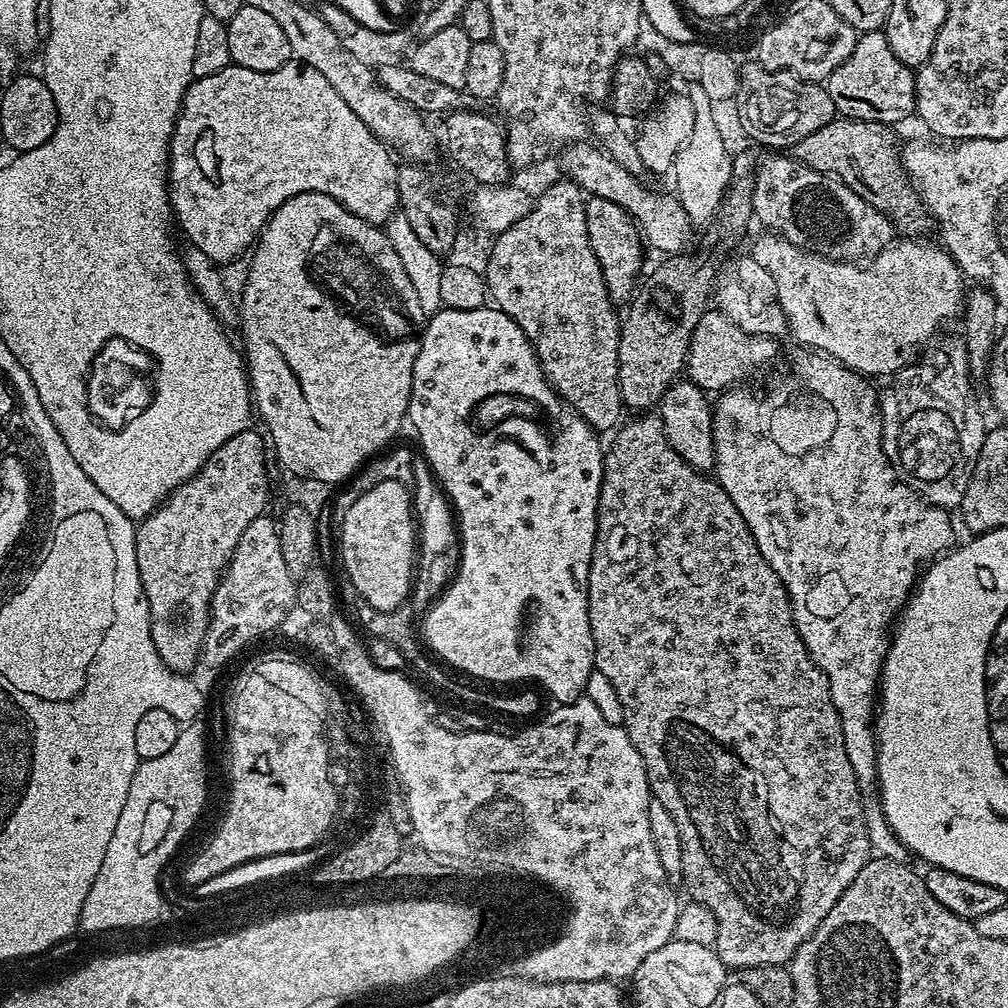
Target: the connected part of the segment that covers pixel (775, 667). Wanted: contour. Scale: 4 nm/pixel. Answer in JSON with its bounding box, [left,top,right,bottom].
[588,414,873,970]

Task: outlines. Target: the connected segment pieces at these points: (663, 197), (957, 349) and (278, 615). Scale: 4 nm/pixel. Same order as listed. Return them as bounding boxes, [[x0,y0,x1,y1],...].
[[563,142,693,254],[878,335,986,510],[200,514,297,668]]

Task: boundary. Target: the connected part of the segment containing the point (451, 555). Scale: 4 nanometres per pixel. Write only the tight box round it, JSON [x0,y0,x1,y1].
[410,476,460,610]

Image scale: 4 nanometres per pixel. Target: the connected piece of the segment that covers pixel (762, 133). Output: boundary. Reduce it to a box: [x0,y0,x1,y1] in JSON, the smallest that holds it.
[734,62,838,150]

